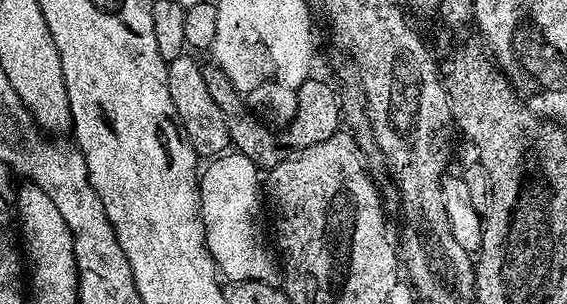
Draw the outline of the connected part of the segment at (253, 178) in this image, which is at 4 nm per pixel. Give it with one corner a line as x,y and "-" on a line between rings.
223,153
207,163
210,164
207,167
205,164
200,175
200,197
206,244
214,264
231,283
264,281
277,284
284,272
275,252
266,248
266,239
262,236
264,183
259,167
248,157
237,153

